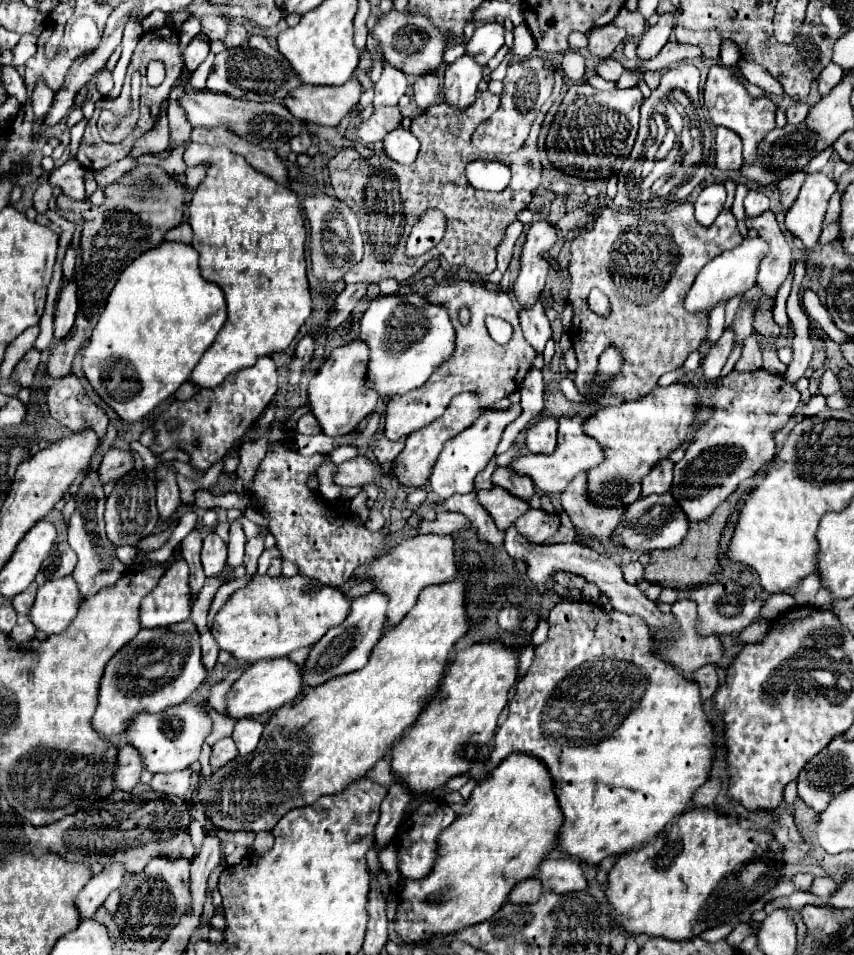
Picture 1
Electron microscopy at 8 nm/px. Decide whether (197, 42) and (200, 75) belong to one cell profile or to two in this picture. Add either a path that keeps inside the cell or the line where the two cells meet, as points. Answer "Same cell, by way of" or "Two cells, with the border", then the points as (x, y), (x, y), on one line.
Two cells, with the border (191, 73), (197, 70), (197, 68), (205, 61), (209, 53), (211, 52)

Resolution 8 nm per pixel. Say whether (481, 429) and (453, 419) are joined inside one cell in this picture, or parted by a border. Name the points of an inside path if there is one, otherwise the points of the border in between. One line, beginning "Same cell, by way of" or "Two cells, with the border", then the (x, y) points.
Two cells, with the border (427, 486), (443, 445), (454, 436), (460, 434), (460, 432), (470, 428), (484, 410)

